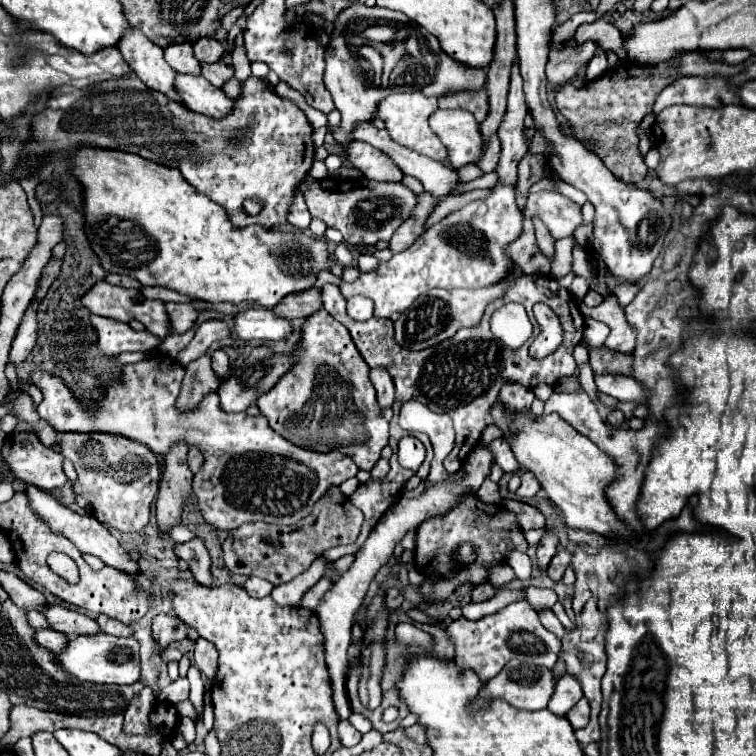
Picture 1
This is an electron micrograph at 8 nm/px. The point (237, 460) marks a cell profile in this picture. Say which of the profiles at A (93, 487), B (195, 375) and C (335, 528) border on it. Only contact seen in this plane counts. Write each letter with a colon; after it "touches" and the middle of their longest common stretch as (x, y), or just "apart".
A: touches (94, 431)
B: touches (179, 393)
C: touches (285, 524)

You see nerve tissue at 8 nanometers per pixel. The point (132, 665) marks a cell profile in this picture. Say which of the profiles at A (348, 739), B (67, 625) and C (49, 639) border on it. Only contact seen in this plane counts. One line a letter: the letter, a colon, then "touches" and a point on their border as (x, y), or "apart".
A: apart
B: touches (84, 634)
C: touches (64, 648)

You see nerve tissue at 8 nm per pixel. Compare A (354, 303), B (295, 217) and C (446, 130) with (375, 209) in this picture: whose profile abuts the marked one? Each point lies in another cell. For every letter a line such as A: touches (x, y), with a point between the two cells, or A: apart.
A: apart
B: touches (306, 204)
C: apart

